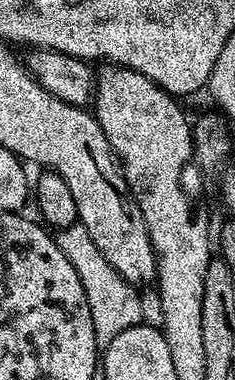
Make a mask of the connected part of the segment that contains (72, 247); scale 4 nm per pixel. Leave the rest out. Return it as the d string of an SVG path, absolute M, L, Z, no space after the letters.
M64 225L54 234L54 238L65 259L73 263L73 271L77 271L81 287L85 287L85 299L93 315L95 340L100 346L107 346L113 339L117 339L117 335L121 335L121 331L142 322L141 297L136 286L123 278L109 263L109 259L105 259L105 255L101 255L97 243L93 241L93 235L83 225Z

